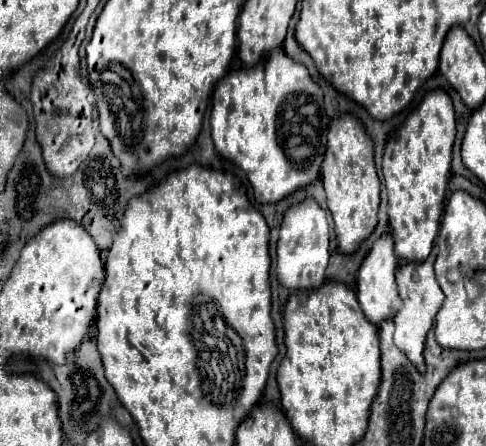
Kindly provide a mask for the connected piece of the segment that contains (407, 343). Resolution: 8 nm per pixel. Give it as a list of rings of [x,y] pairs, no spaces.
[[[435,252],[429,254],[427,260],[423,262],[407,262],[397,270],[397,286],[399,286],[399,296],[401,296],[401,308],[397,316],[393,318],[395,322],[395,346],[407,354],[407,358],[423,370],[423,346],[425,346],[425,336],[433,326],[433,318],[437,310],[441,308],[445,296],[435,280],[433,274],[433,264],[435,264]]]

